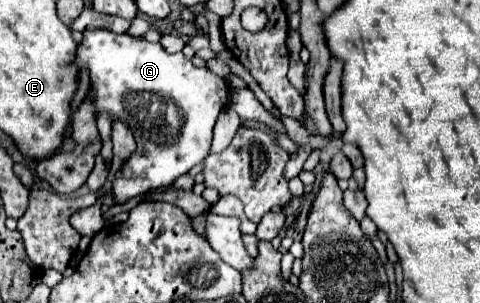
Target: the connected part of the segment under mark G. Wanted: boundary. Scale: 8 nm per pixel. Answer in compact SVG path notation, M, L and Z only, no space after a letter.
M106 28L86 30L76 50L78 52L74 58L74 66L78 70L88 70L94 112L108 112L112 120L124 122L136 136L142 136L140 151L135 151L116 172L116 180L112 184L114 202L126 202L152 188L170 186L178 176L186 174L192 166L200 164L210 154L212 128L218 114L228 106L230 94L226 82L220 76L212 74L208 68L196 68L190 60L184 58L182 52L168 54L160 44L152 44L144 38L132 38L128 34L116 34Z

